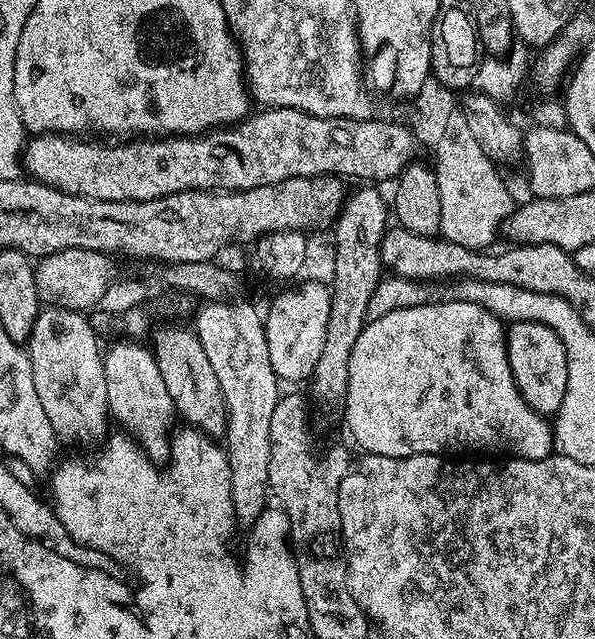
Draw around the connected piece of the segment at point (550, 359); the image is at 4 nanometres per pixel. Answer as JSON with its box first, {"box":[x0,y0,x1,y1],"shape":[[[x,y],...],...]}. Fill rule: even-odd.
{"box":[506,321,567,416],"shape":[[[536,321],[513,322],[507,327],[506,354],[518,390],[534,410],[547,416],[557,413],[567,391],[567,352],[556,332]]]}

